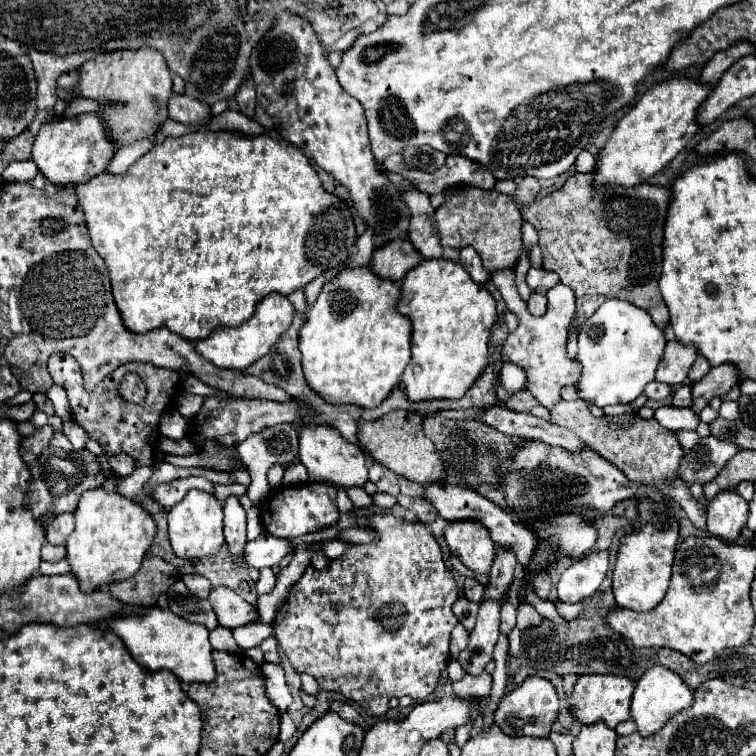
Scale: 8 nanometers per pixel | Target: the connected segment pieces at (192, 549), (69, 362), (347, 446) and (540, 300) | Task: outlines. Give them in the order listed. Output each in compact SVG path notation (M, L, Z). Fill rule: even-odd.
M190 490L184 496L184 500L178 502L168 512L168 534L170 534L172 552L184 560L198 560L198 558L208 558L218 554L220 546L224 544L222 518L224 518L222 504L214 498L214 494L202 490Z
M58 352L48 360L48 370L50 370L52 380L68 392L68 402L70 402L74 422L78 426L82 426L86 430L86 434L90 438L94 438L106 454L128 454L130 458L134 458L136 466L152 466L154 464L156 442L158 442L158 420L164 412L172 410L174 396L178 390L180 374L176 370L162 370L152 364L130 362L130 364L116 368L112 374L108 374L96 386L94 392L84 390L80 364L76 364L76 360L64 352ZM126 372L138 372L142 376L142 380L148 388L148 394L142 404L126 402L126 400L118 398L118 394L114 392L114 382L118 384Z
M302 426L300 428L300 462L308 470L308 482L314 484L336 484L340 488L364 488L368 482L368 456L364 450L352 442L348 442L344 436L340 436L338 430L332 430L330 426Z
M532 292L532 296L528 298L528 310L532 312L532 316L542 316L547 311L547 298L544 294Z

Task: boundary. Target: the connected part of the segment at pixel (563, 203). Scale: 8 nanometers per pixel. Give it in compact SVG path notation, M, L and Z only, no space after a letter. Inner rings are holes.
M590 172L574 174L550 196L530 206L520 206L522 218L532 222L540 234L544 268L556 272L560 282L576 294L576 328L582 328L608 298L636 304L652 316L658 328L664 330L668 326L668 308L658 290L668 204L670 188L652 184L636 188L610 186L598 190L596 196Z

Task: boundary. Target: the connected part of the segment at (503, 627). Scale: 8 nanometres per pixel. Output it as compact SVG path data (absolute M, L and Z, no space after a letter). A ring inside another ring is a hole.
M504 600L500 608L500 632L510 634L514 626L516 626L516 608Z

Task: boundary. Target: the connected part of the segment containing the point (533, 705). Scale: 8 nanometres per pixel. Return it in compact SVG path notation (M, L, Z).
M530 676L524 680L522 686L518 686L516 690L512 690L502 698L494 720L496 720L496 726L508 736L544 738L550 734L550 728L558 716L558 708L560 708L560 700L552 682L538 676Z

